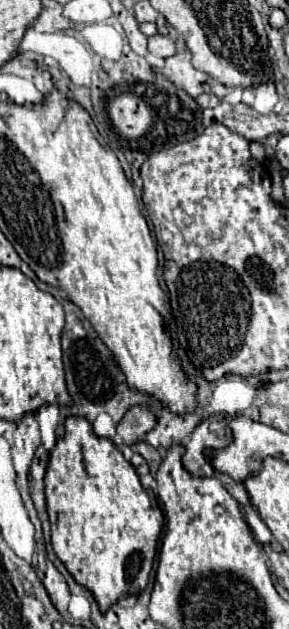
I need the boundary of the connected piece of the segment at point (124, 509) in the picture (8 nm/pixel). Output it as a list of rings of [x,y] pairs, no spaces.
[[[68,417],[66,435],[50,453],[44,481],[48,517],[52,525],[52,549],[74,581],[94,595],[100,613],[106,613],[122,597],[138,597],[148,585],[164,515],[160,509],[152,507],[152,499],[142,489],[134,467],[122,457],[120,449],[110,439],[96,437],[92,433],[92,425],[86,419]]]

